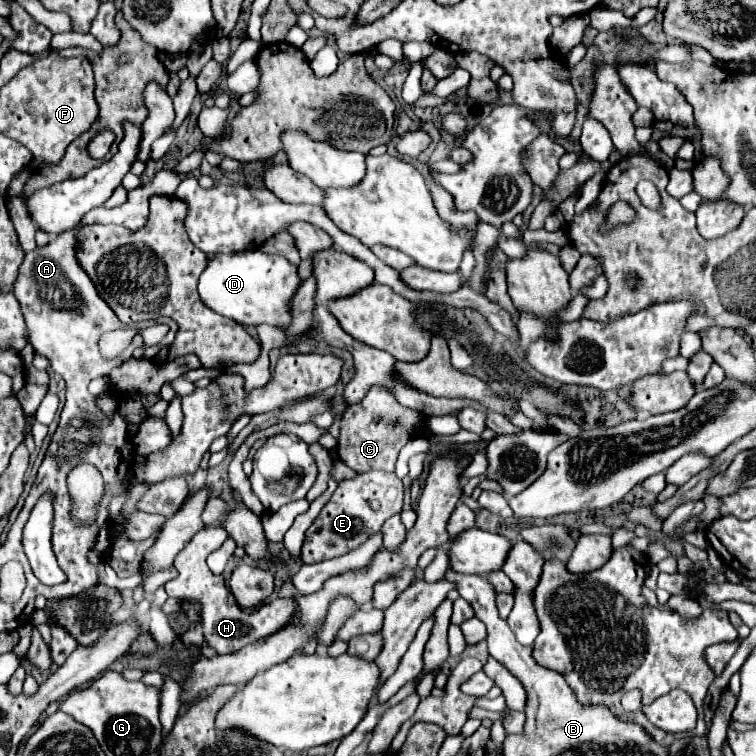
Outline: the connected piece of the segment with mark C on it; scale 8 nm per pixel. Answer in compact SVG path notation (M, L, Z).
M374 386L370 388L370 392L364 396L362 402L348 406L344 410L340 438L338 438L338 458L358 474L368 470L394 472L398 452L416 434L422 422L424 418L418 410L400 406L398 402L394 402L390 390L382 386Z

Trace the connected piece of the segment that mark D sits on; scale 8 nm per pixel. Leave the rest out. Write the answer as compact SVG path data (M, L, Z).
M244 250L236 254L216 254L210 258L206 270L200 276L202 302L226 318L236 320L242 326L270 324L286 328L292 322L290 300L300 286L298 266L290 264L284 256L266 254L260 250Z

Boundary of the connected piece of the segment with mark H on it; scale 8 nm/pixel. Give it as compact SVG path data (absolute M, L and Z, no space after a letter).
M222 526L202 528L202 532L198 532L194 536L194 540L190 540L190 544L186 544L186 548L176 556L178 578L170 580L164 586L168 596L178 598L182 602L192 600L192 602L200 604L200 624L204 630L204 638L206 638L208 646L212 646L216 650L216 654L236 652L236 650L244 648L246 644L266 638L270 632L276 632L278 628L282 628L282 624L286 624L286 620L290 620L290 612L294 612L294 604L296 604L296 600L290 600L290 598L276 598L272 602L266 602L262 606L262 610L252 610L252 612L242 610L236 604L230 588L224 584L224 576L212 574L210 568L206 566L206 556L210 552L218 550L226 538L228 538L228 534Z

